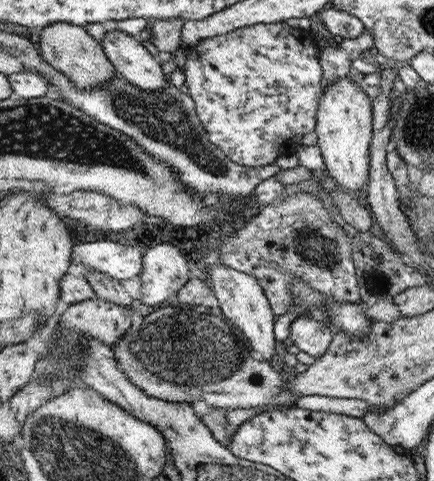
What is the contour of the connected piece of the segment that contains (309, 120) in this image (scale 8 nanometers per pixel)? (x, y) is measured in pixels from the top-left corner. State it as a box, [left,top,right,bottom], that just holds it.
[182,22,324,168]

